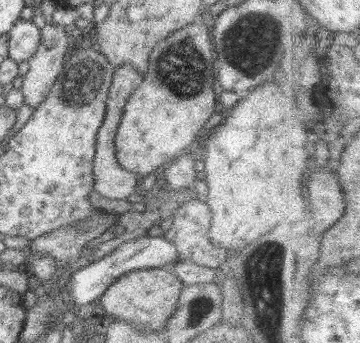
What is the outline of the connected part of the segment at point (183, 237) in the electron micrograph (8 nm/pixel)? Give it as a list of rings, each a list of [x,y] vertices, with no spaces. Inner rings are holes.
[[[197,198],[183,205],[174,212],[173,223],[163,235],[175,244],[180,259],[218,271],[221,264],[226,262],[228,253],[211,241],[210,208]]]

